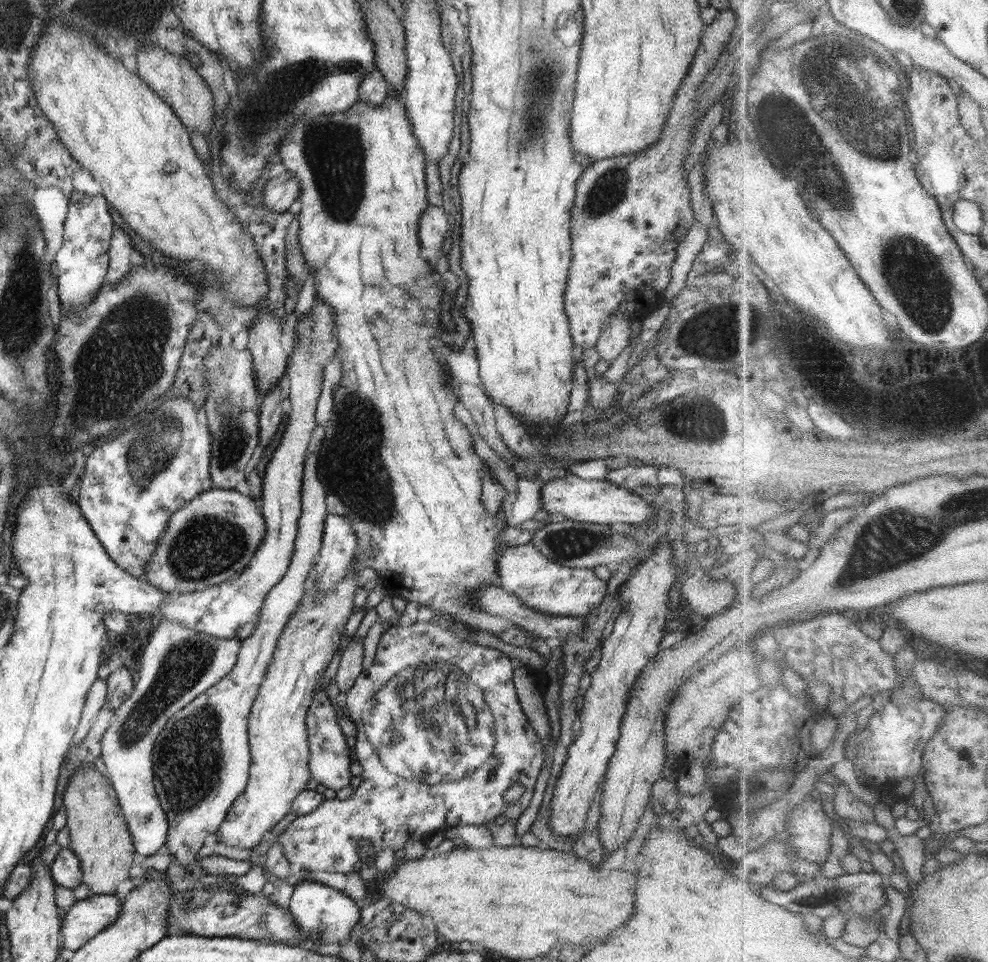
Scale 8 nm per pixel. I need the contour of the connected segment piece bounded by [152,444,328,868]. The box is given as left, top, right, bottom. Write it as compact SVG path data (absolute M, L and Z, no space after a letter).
M316 446L314 453L305 459L303 468L303 480L301 486L301 511L302 514L297 522L298 534L294 542L294 552L290 556L290 564L286 574L274 589L268 594L261 609L260 622L251 636L243 640L240 651L238 652L238 663L228 676L218 680L214 686L210 686L199 694L192 702L182 707L182 710L168 720L164 730L158 734L153 748L152 760L154 762L154 786L162 810L168 817L168 836L164 845L176 860L186 868L196 862L196 854L203 846L204 838L212 832L216 832L218 827L228 816L228 810L232 808L232 803L244 792L249 778L249 768L251 764L251 752L248 744L247 725L254 698L258 694L258 688L266 676L268 665L272 663L274 652L277 650L277 643L283 629L287 626L294 612L298 610L308 585L308 578L312 567L316 565L316 558L322 546L322 535L324 521L328 515L327 504L325 502L325 488L318 478L318 449Z

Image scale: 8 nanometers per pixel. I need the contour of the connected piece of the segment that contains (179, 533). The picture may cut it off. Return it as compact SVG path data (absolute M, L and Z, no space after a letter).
M213 487L195 496L184 508L176 510L171 518L168 518L168 528L162 532L162 538L158 542L154 556L146 562L144 578L147 578L146 582L167 594L205 590L244 570L248 562L252 560L256 548L264 540L264 536L266 536L266 521L264 521L259 500L236 490Z

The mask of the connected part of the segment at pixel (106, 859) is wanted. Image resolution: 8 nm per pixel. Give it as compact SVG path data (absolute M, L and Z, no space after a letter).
M84 764L70 776L70 783L63 794L63 805L66 808L67 825L70 833L69 847L80 862L82 868L82 883L90 889L90 894L116 894L118 885L130 879L128 874L134 854L136 854L132 835L122 814L118 797L108 778L104 777L93 764Z

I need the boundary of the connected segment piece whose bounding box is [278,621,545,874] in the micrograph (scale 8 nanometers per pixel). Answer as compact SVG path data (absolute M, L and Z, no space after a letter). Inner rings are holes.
M434 621L416 622L406 628L397 625L385 626L385 631L378 644L376 658L372 666L367 670L363 670L358 676L356 682L346 694L342 694L342 698L346 703L350 719L356 725L356 736L351 740L352 752L356 754L356 760L360 762L363 768L362 783L354 789L354 793L345 801L337 798L324 799L322 804L318 805L316 810L310 814L298 815L297 818L290 822L285 830L282 830L278 837L278 842L284 850L284 857L292 864L300 864L306 870L324 870L325 872L358 872L363 867L363 855L360 853L360 842L362 840L370 840L372 842L371 858L380 854L380 850L403 850L406 844L412 842L423 842L426 838L430 838L432 834L447 830L455 826L468 826L469 824L488 824L495 818L506 816L512 820L518 820L522 816L522 812L530 806L532 794L534 792L534 784L542 764L544 764L544 745L538 739L538 734L533 730L527 716L522 711L522 707L517 697L514 686L514 663L508 656L501 651L487 648L468 640L462 639L454 631L440 627ZM512 784L522 784L525 791L515 804L510 805L504 798L505 790L508 790Z

